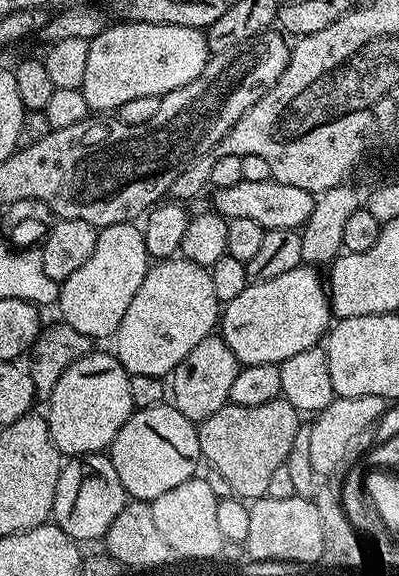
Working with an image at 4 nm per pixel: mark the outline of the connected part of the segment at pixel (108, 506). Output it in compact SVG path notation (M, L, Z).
M104 452L88 453L82 457L70 457L61 466L59 483L55 487L55 503L52 520L72 541L100 542L115 523L115 515L123 511L127 494L113 461Z

